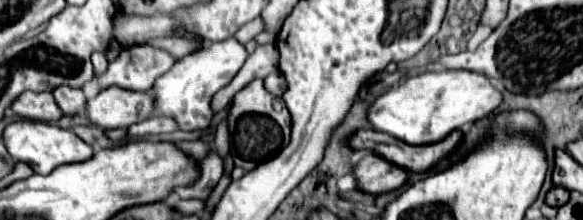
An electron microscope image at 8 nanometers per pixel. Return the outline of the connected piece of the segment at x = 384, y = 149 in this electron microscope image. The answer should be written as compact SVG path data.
M359 129L349 135L347 145L353 151L367 149L393 165L399 165L413 173L421 173L421 171L427 171L445 155L449 155L459 141L461 141L461 133L453 131L443 141L437 141L437 143L405 145L405 141L397 141L387 133L377 133L373 129Z

